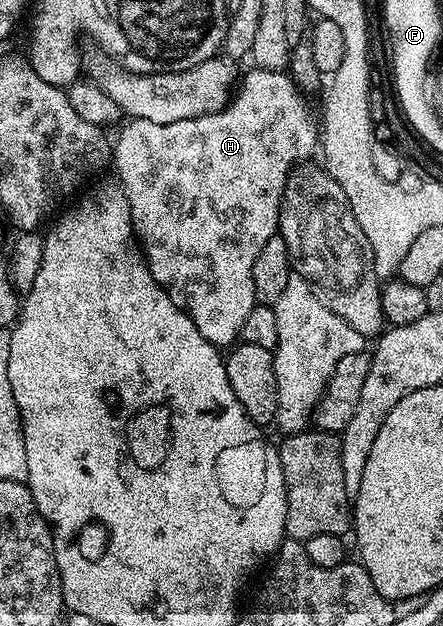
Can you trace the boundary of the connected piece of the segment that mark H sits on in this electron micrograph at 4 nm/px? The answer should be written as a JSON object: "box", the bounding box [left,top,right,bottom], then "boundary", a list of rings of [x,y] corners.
{"box":[111,67,319,350],"boundary":[[[250,67],[250,72],[240,77],[231,99],[225,107],[217,112],[208,112],[195,118],[187,118],[183,122],[171,122],[170,124],[156,124],[146,120],[130,119],[129,125],[117,136],[117,144],[111,148],[111,164],[117,167],[116,179],[122,190],[127,194],[127,202],[131,206],[131,222],[133,223],[133,235],[139,245],[148,264],[155,282],[195,322],[199,334],[207,338],[219,350],[228,349],[238,343],[241,335],[241,327],[251,314],[251,310],[258,304],[255,294],[255,278],[253,267],[255,258],[259,258],[259,250],[267,246],[267,242],[273,236],[278,235],[281,222],[281,203],[285,197],[285,183],[289,181],[289,173],[302,162],[308,161],[313,151],[319,148],[319,120],[313,117],[309,104],[305,101],[306,93],[301,91],[288,71],[274,70],[271,68]]]}

